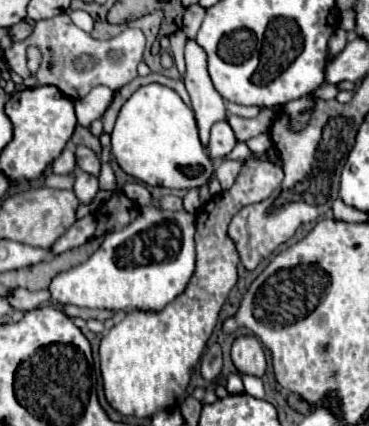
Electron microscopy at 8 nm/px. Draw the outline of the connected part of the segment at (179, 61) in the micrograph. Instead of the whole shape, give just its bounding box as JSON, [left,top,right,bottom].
[169,31,185,73]

